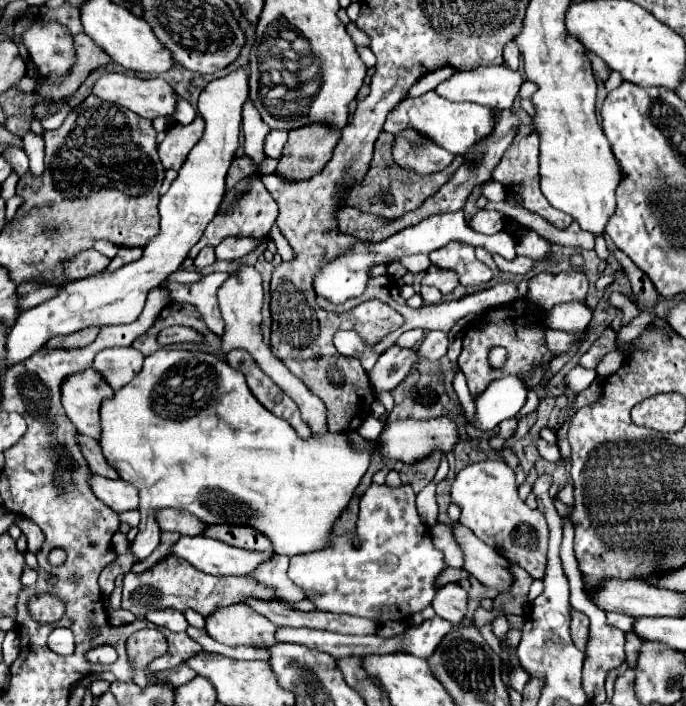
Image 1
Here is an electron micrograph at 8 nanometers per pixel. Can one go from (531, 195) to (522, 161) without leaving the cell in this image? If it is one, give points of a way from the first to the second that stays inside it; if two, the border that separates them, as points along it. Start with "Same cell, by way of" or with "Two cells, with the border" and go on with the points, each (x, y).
Same cell, by way of (527, 178)

